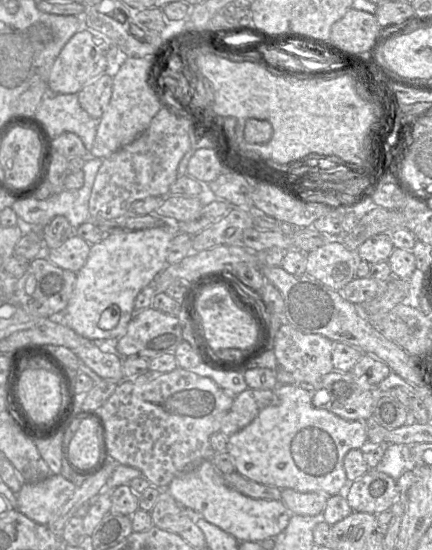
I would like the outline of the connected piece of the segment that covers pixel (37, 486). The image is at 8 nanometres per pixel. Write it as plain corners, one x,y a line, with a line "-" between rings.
61,474
24,483
16,495
16,508
39,524
48,524
71,498
77,485

